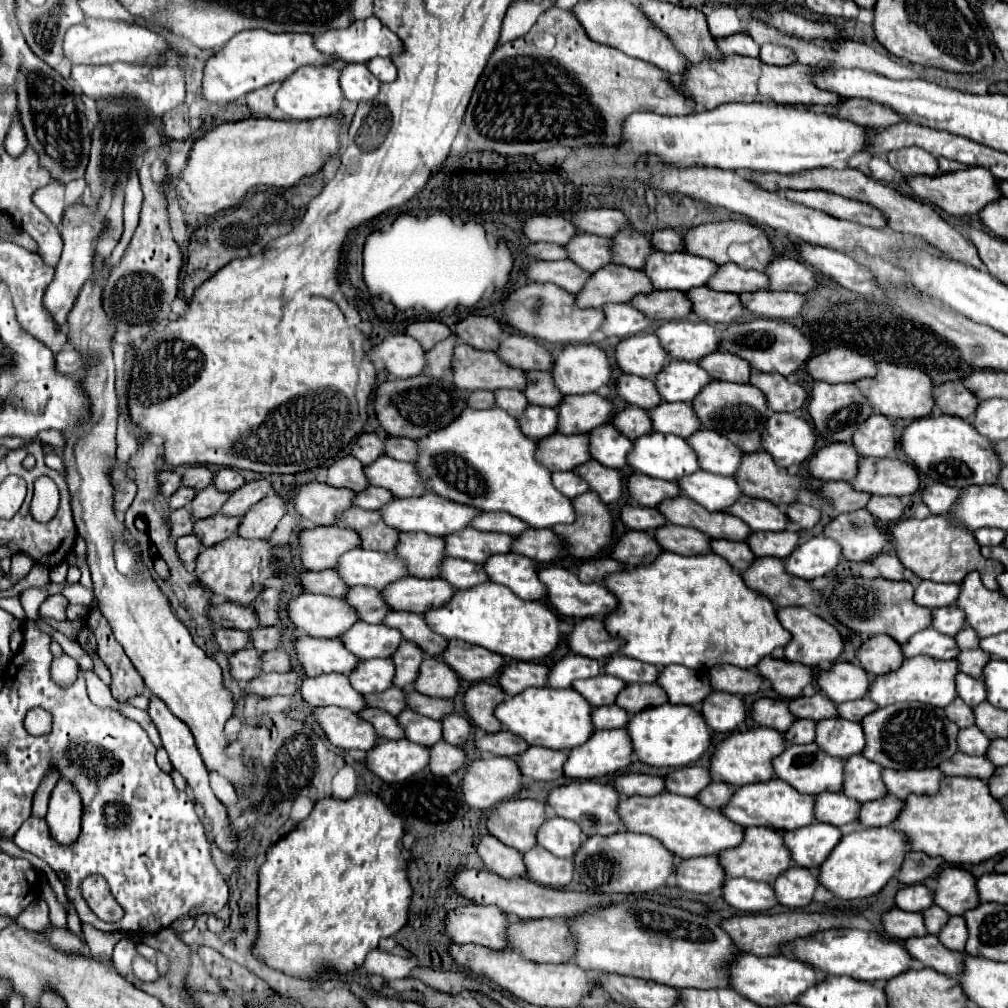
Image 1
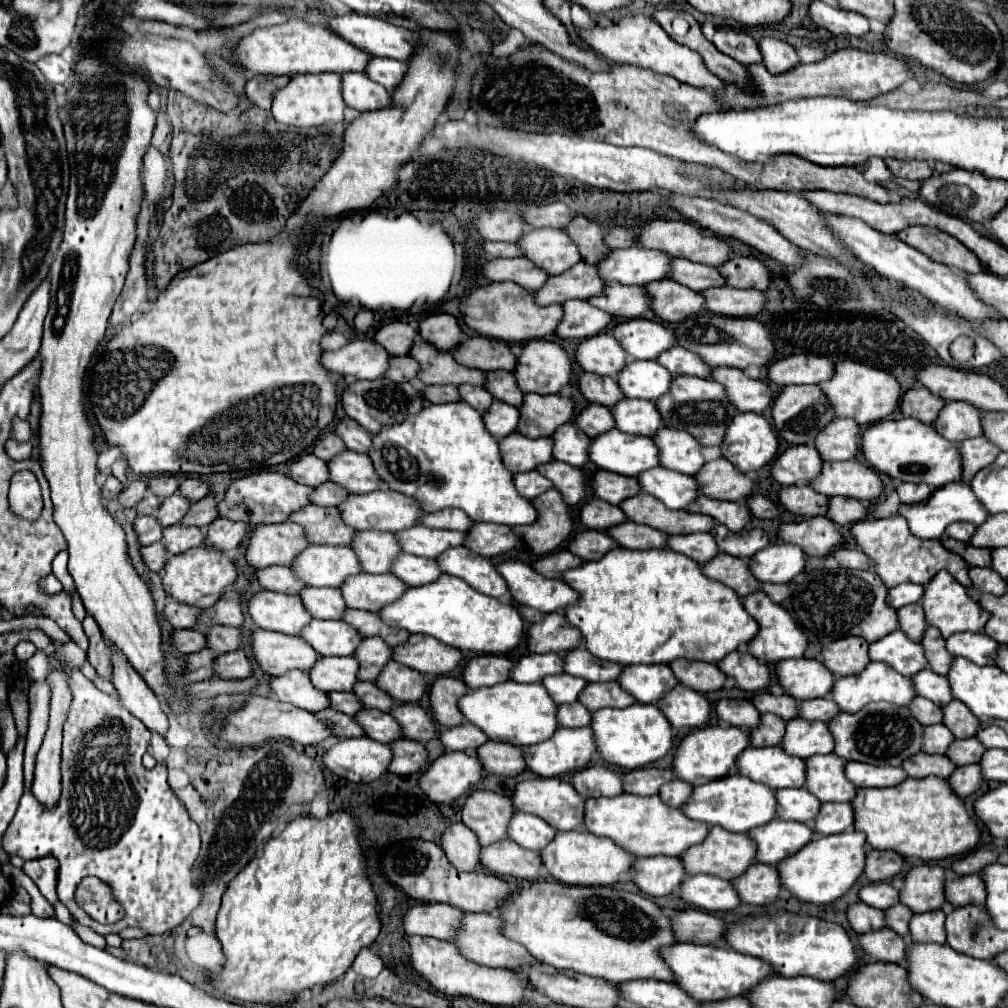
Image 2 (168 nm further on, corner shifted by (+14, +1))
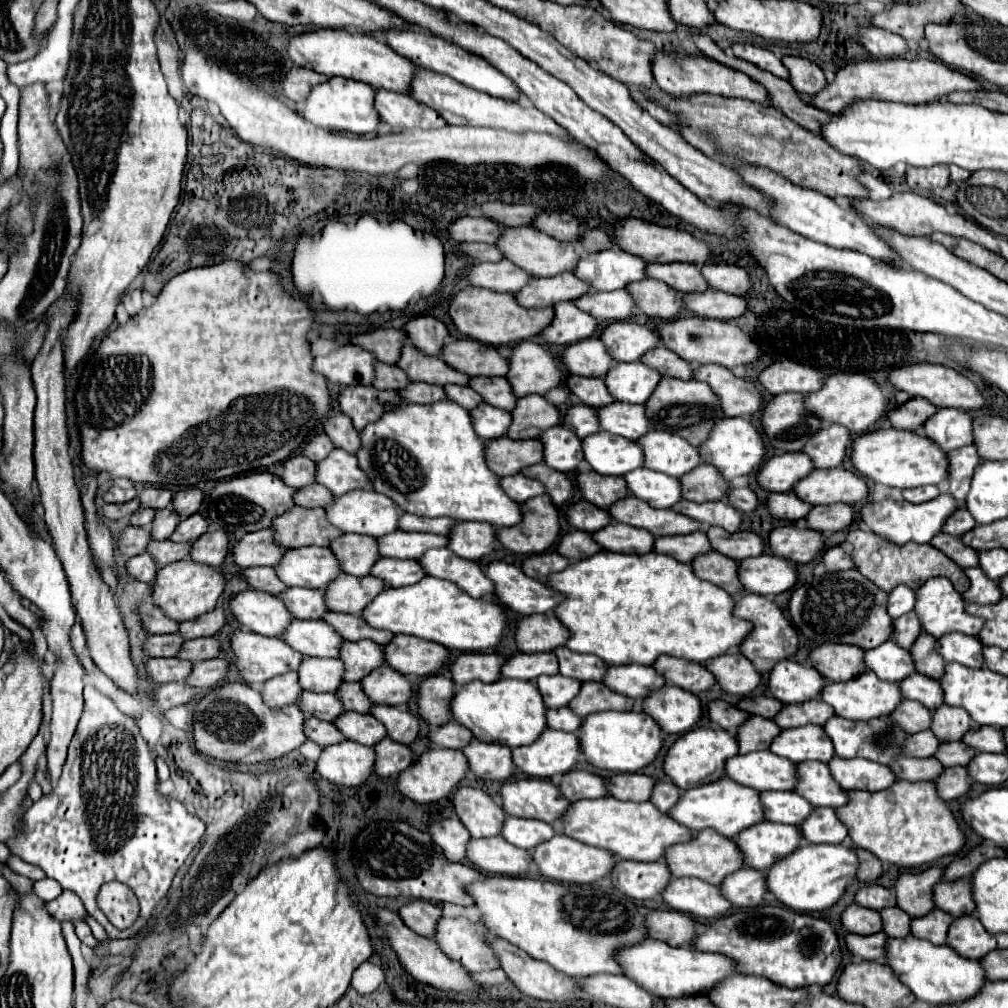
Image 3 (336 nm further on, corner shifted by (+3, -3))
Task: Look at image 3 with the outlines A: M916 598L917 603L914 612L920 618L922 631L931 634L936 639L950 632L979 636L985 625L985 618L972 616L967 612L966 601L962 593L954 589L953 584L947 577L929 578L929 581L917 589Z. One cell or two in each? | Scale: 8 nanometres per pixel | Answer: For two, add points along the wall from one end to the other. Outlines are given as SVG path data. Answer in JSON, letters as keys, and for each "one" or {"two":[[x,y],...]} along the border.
{"A":"one"}

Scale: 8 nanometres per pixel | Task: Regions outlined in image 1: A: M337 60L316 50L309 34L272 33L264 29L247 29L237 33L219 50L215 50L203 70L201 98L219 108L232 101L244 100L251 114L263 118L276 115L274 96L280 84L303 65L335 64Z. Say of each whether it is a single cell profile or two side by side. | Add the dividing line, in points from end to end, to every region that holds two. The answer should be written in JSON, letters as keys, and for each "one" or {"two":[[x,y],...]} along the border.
{"A":{"two":[[280,82],[275,81],[255,88],[244,99]]}}

